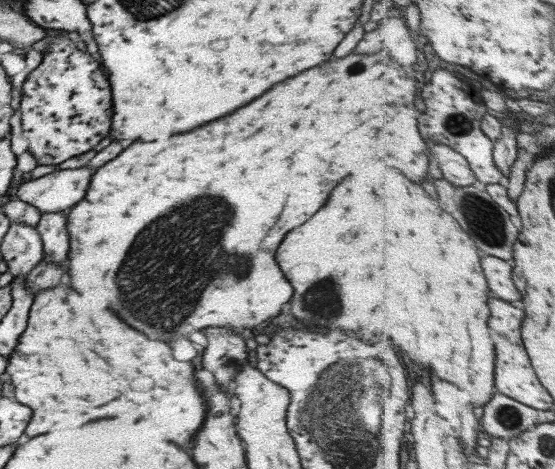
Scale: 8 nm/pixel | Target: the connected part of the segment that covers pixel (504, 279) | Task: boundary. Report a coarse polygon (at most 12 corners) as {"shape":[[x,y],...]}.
{"shape":[[485,257],[485,271],[495,297],[521,301],[513,265],[499,257]]}

